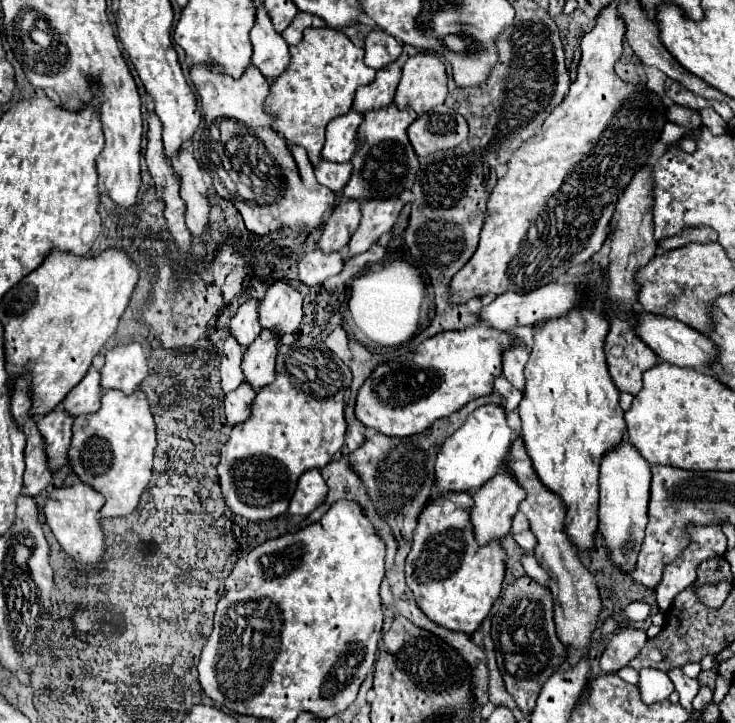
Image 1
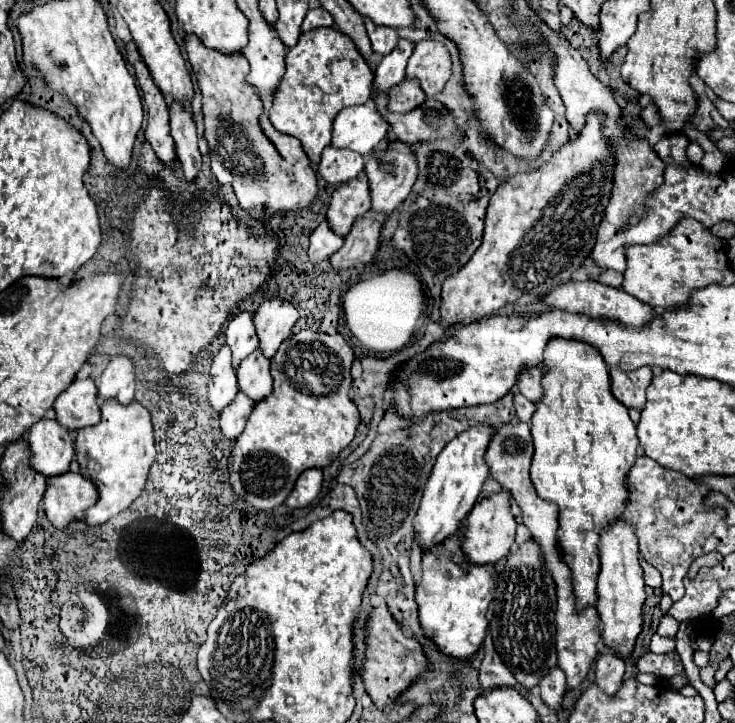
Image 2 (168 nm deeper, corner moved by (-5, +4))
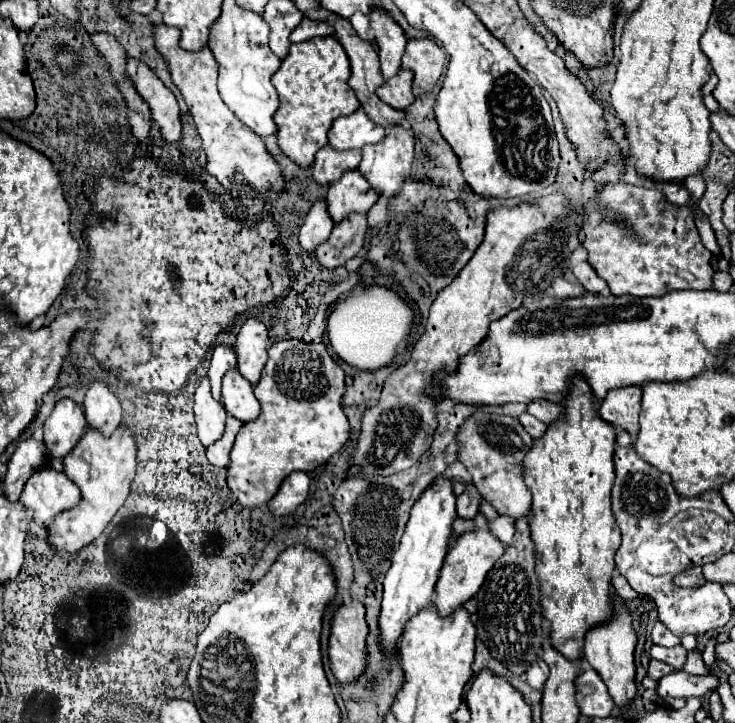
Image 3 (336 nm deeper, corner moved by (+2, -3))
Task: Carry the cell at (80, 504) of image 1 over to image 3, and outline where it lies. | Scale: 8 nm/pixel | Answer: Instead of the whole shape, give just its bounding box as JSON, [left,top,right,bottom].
[20,467,80,527]

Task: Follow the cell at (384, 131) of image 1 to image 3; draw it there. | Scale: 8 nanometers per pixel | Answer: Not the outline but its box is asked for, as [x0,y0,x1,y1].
[376,69,416,109]

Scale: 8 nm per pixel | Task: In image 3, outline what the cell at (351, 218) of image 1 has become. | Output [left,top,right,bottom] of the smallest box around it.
[326,169,376,223]

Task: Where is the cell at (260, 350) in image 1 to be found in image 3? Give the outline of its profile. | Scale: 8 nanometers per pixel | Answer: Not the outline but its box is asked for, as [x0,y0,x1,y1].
[222,369,260,423]

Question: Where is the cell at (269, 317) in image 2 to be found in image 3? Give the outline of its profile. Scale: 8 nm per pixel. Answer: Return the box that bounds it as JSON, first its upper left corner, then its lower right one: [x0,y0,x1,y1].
[236,317,272,385]

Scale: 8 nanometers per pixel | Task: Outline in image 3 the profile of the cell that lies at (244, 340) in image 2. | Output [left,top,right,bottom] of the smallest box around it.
[208,343,236,399]

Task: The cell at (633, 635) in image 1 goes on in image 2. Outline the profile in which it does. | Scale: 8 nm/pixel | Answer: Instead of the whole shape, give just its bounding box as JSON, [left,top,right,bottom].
[595,652,625,696]

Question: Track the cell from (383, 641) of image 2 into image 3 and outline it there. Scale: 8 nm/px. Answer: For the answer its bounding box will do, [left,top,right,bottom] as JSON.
[330,601,368,683]

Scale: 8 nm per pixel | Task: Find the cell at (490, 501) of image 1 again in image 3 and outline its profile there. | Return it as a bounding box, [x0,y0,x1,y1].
[434,513,504,615]

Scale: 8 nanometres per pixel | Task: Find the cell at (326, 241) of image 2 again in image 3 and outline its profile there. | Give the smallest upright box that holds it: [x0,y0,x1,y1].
[298,201,334,251]

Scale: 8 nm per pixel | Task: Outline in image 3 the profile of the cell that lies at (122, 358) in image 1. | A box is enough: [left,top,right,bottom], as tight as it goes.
[82,381,122,437]

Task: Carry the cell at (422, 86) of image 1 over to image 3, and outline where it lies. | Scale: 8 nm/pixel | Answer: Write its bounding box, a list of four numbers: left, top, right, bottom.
[402,39,446,97]

